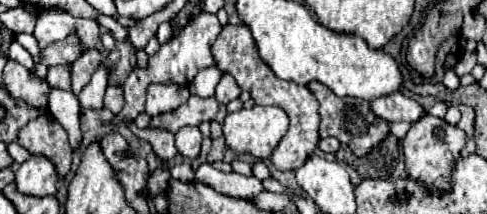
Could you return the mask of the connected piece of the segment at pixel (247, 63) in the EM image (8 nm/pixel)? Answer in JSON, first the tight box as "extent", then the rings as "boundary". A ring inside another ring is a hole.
{"extent":[213,24,319,172],"boundary":[[[227,24],[213,44],[213,56],[217,60],[217,68],[221,72],[231,74],[237,80],[237,84],[241,86],[241,90],[251,92],[251,98],[255,100],[255,104],[279,106],[289,116],[289,120],[291,120],[289,132],[281,138],[279,146],[273,150],[273,154],[269,158],[271,164],[283,172],[285,170],[297,170],[299,166],[303,166],[303,162],[313,154],[313,150],[319,144],[319,132],[317,132],[317,128],[319,128],[319,112],[317,112],[319,104],[317,104],[317,98],[307,90],[307,86],[299,86],[295,82],[281,80],[275,76],[275,72],[261,60],[255,38],[245,24],[239,24],[239,26]]]}

